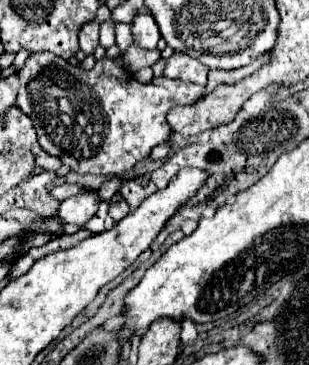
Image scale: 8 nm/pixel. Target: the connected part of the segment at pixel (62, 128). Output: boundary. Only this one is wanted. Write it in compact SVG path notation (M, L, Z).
M116 23L115 33L118 35L120 56L118 58L104 56L102 60L94 64L92 70L82 70L52 52L36 52L28 56L24 68L18 72L20 92L18 92L16 104L24 114L32 118L38 132L40 146L48 154L58 156L64 166L68 166L70 170L78 174L110 176L110 174L120 174L132 168L136 162L146 158L156 144L162 144L168 140L170 126L166 122L166 114L170 112L170 108L194 104L204 92L204 88L200 86L192 86L180 80L170 80L166 76L160 76L148 84L138 82L124 68L124 60L122 60L126 48L133 42L130 24Z

